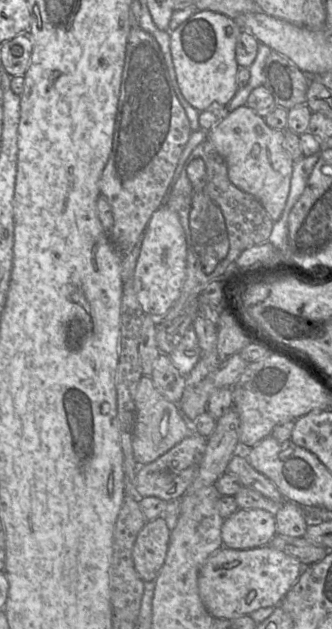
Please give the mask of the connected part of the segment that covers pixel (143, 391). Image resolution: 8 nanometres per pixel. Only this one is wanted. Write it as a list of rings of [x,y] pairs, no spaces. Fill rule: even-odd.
[[[142,376],[135,393],[135,423],[132,448],[139,465],[149,464],[194,433],[192,424],[183,416],[178,404],[164,398],[150,376]]]

